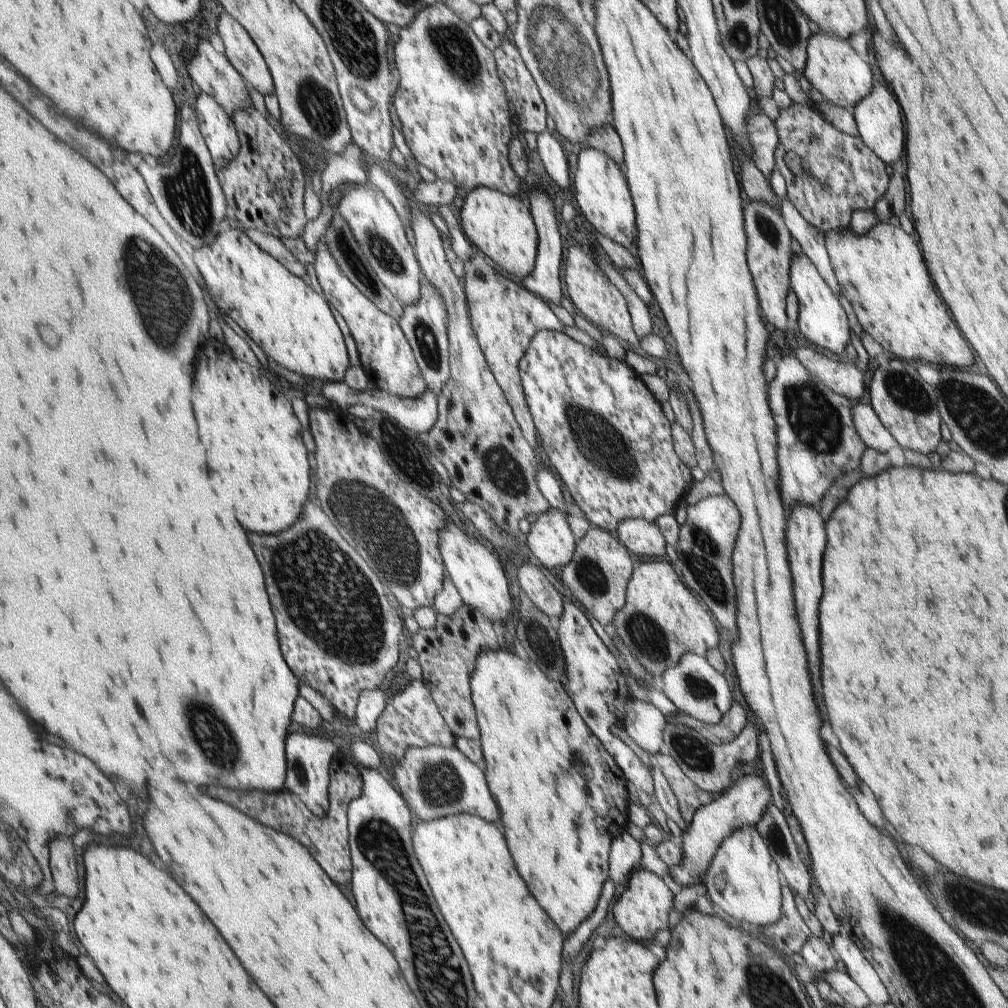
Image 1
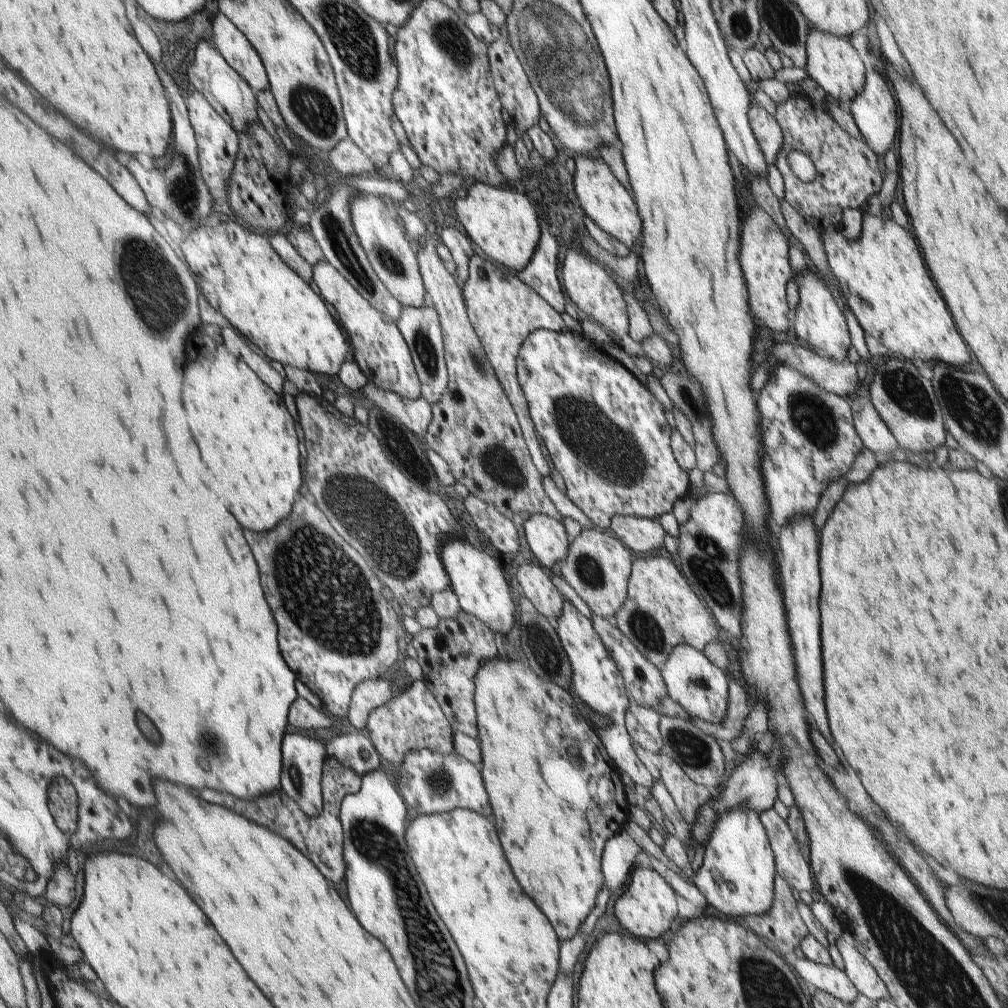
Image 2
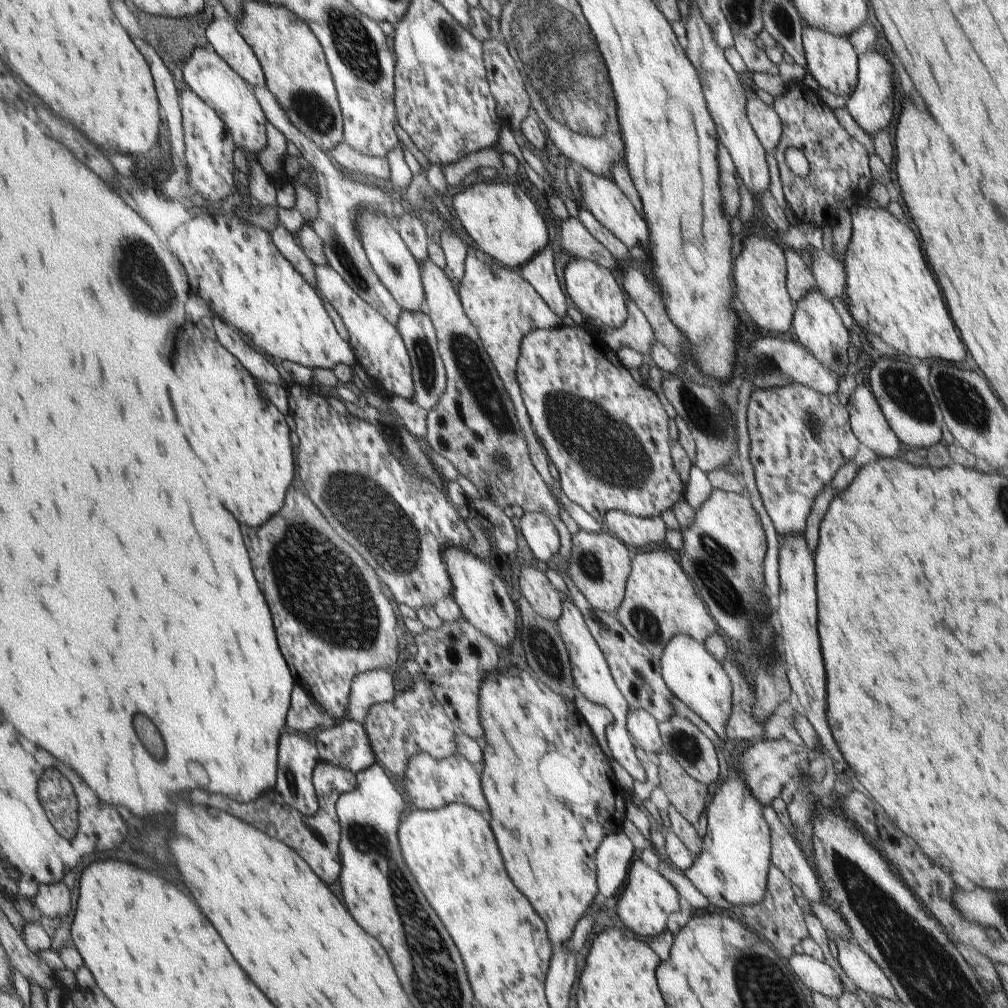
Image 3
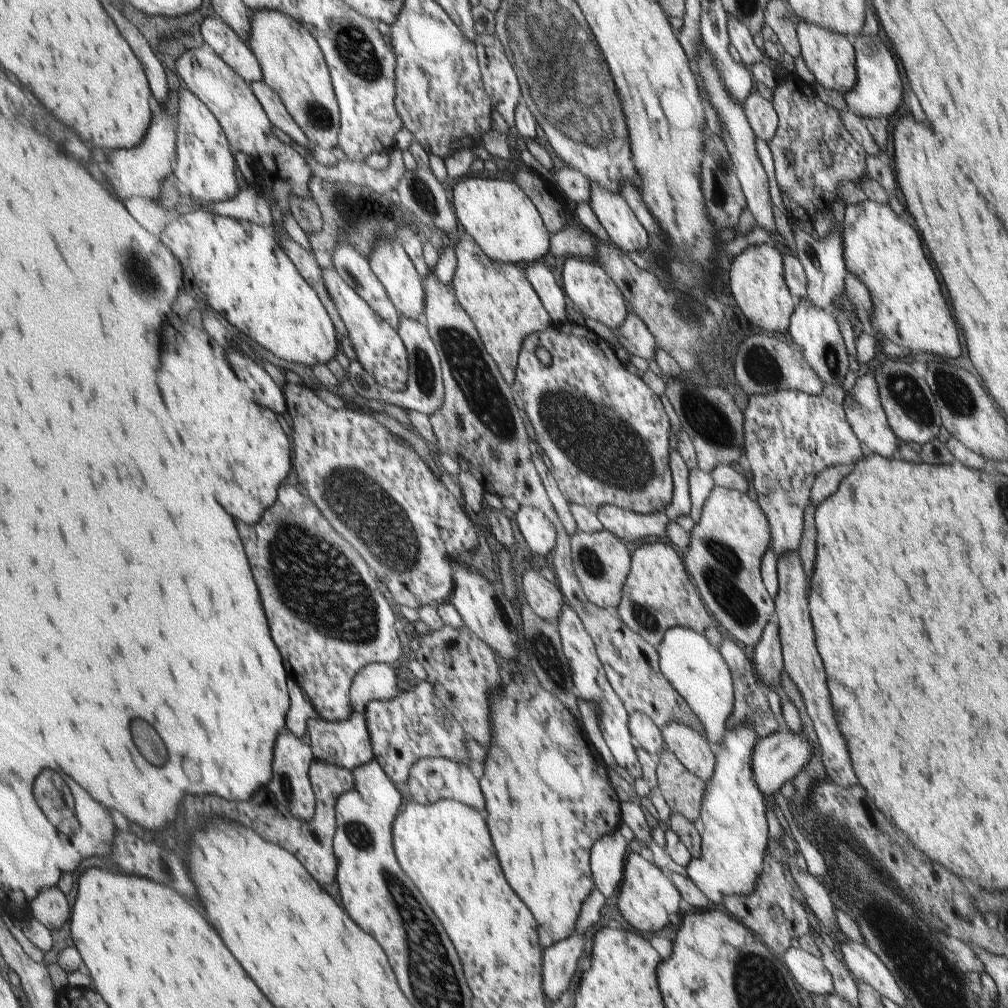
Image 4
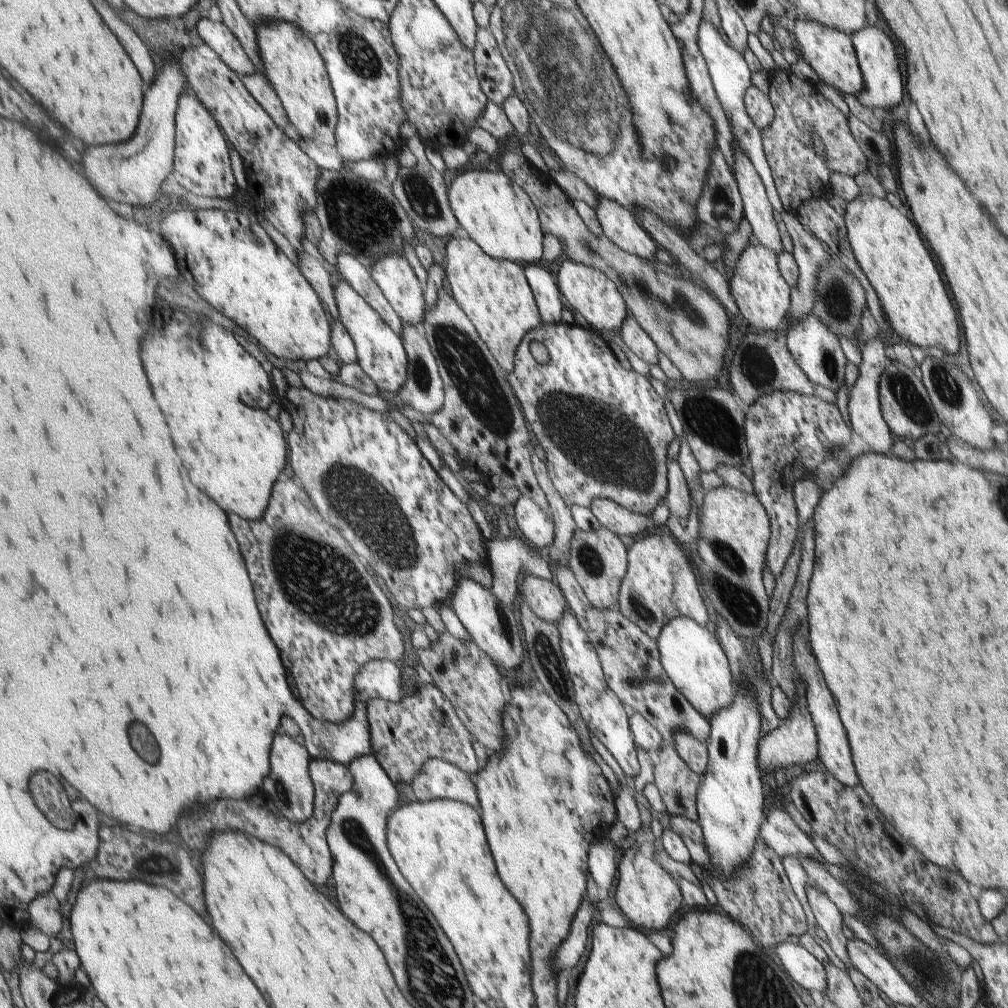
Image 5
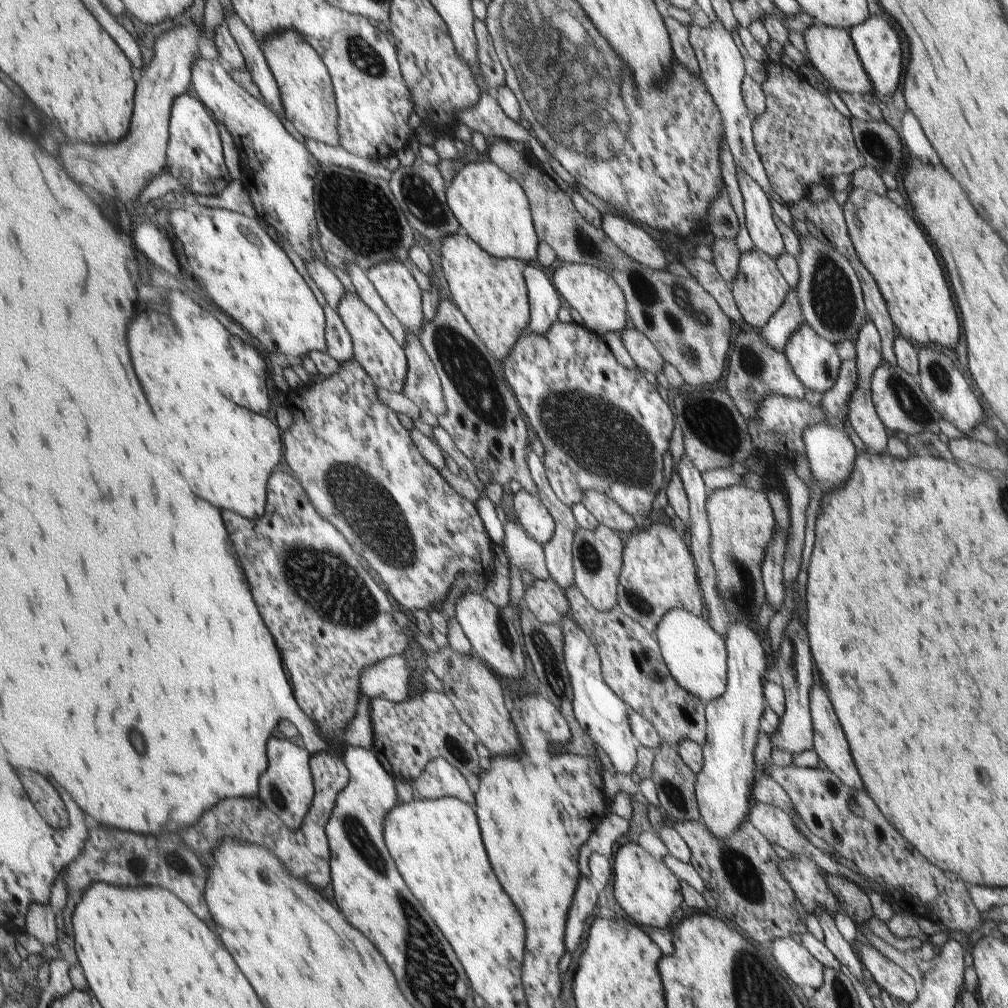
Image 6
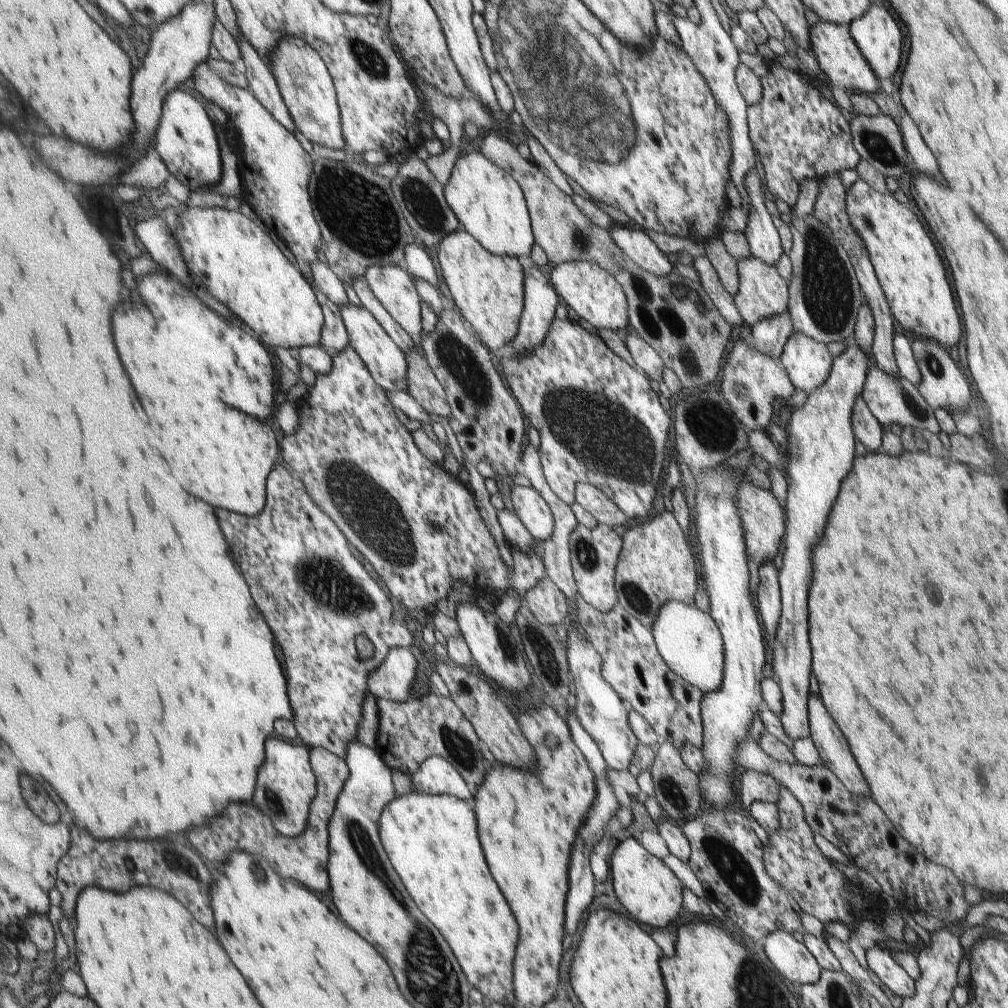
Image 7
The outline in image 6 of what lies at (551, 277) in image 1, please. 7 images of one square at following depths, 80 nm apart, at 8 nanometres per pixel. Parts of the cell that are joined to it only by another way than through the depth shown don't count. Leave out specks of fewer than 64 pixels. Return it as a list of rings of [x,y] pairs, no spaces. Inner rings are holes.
[[[535,262],[524,265],[524,277],[528,284],[532,319],[528,331],[545,334],[555,324],[557,314],[564,304],[561,302],[559,291],[555,288],[542,266],[535,266]]]

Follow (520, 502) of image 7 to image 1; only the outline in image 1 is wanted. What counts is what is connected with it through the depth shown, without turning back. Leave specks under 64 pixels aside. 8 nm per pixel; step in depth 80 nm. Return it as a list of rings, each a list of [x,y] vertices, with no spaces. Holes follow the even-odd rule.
[[[538,432],[537,438],[539,438],[539,440],[537,440],[537,444],[539,444],[539,446],[537,446],[537,448],[534,448],[535,454],[538,455],[539,462],[541,463],[541,465],[547,467],[551,474],[553,474],[553,476],[555,476],[555,478],[559,480],[561,488],[563,488],[563,496],[565,496],[565,506],[569,506],[569,508],[571,509],[571,514],[563,512],[558,508],[551,507],[547,512],[545,512],[545,514],[539,515],[537,517],[537,520],[530,525],[530,530],[527,534],[526,541],[534,556],[547,569],[563,568],[569,563],[571,563],[574,557],[576,556],[576,548],[579,538],[577,538],[576,534],[574,533],[574,530],[572,529],[572,526],[570,524],[570,520],[574,516],[578,516],[579,511],[575,504],[575,500],[572,497],[572,494],[568,490],[566,484],[560,478],[560,475],[558,474],[556,468],[551,464],[550,460],[548,459],[548,456],[544,452],[544,449],[542,448],[542,440]]]

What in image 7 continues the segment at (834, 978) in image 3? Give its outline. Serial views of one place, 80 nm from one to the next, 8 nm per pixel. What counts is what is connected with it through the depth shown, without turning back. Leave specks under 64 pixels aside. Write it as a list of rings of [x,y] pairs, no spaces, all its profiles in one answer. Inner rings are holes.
[[[783,931],[769,933],[761,942],[765,956],[790,983],[812,985],[820,977],[821,968],[802,942]]]

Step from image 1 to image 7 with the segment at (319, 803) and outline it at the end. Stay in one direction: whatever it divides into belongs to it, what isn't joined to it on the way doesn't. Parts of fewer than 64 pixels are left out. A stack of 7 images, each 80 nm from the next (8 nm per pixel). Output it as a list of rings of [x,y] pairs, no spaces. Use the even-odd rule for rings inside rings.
[[[273,734],[266,747],[266,759],[260,768],[253,802],[271,815],[279,832],[288,837],[303,834],[308,827],[308,818],[313,799],[318,793],[318,780],[312,767],[311,748],[297,746]]]

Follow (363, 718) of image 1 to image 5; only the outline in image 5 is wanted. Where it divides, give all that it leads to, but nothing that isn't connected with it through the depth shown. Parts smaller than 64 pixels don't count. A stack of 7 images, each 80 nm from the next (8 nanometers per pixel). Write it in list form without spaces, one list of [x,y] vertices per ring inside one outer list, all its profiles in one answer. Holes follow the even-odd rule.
[[[369,660],[355,676],[355,702],[371,699],[397,702],[405,695],[401,684],[401,664],[388,660]]]

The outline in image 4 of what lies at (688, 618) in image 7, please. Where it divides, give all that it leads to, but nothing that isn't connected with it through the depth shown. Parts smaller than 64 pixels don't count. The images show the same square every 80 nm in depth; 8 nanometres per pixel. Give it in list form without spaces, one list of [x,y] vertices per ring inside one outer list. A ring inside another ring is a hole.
[[[687,626],[665,631],[656,651],[661,674],[703,725],[705,739],[716,757],[715,751],[726,733],[728,716],[732,714],[735,700],[731,672],[724,657],[719,656],[719,652],[703,636]]]

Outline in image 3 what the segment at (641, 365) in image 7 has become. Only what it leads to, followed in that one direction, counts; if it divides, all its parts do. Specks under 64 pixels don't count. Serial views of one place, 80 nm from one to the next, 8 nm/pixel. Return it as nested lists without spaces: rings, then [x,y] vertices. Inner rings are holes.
[[[631,299],[625,300],[625,306],[627,306],[627,320],[614,330],[613,336],[621,344],[637,352],[648,353],[650,344],[654,341],[652,328],[645,315]]]

